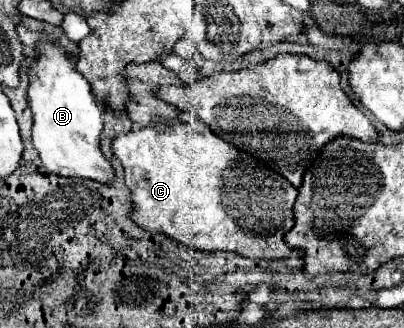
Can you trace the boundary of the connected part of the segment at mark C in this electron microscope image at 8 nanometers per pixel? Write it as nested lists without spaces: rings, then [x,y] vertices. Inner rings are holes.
[[[184,114],[184,120],[176,124],[154,124],[138,132],[120,134],[112,142],[116,158],[124,164],[126,186],[132,190],[134,212],[132,220],[150,232],[164,234],[174,242],[202,252],[234,252],[252,260],[274,258],[300,258],[304,252],[290,248],[284,242],[284,234],[294,226],[294,202],[298,188],[294,188],[284,176],[272,174],[270,168],[260,164],[252,154],[238,150],[236,146],[218,138],[198,118]],[[164,128],[164,134],[158,130]]]

